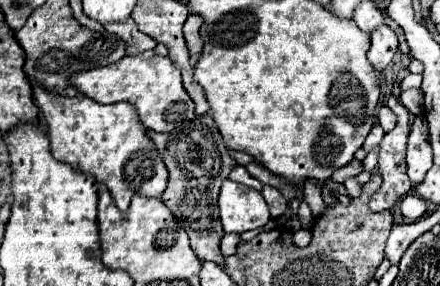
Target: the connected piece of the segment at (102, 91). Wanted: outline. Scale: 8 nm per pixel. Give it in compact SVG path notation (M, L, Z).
M153 50L139 56L125 56L123 60L105 68L73 74L71 86L99 104L129 102L137 110L141 124L155 132L171 132L183 122L195 118L195 104L181 84L179 68L175 68L167 56L157 56Z

